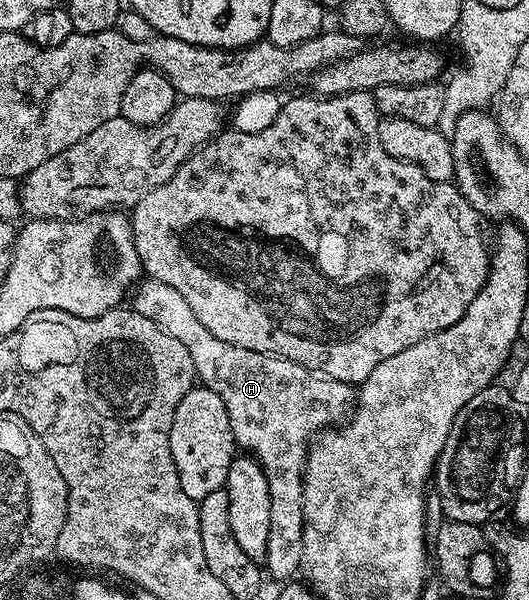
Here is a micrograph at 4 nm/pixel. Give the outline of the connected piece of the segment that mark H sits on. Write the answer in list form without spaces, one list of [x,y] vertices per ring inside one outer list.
[[[143,280],[133,290],[132,308],[144,315],[144,319],[152,319],[152,323],[168,331],[172,339],[180,339],[180,343],[188,347],[188,355],[192,355],[197,380],[205,388],[216,391],[220,399],[224,399],[224,407],[228,407],[228,419],[232,423],[235,446],[258,460],[264,471],[264,479],[268,479],[268,495],[272,495],[272,527],[268,531],[265,572],[269,576],[271,573],[274,577],[286,577],[282,579],[293,578],[290,576],[297,574],[302,564],[302,471],[306,464],[306,450],[319,431],[341,426],[349,418],[356,401],[355,386],[313,373],[310,369],[300,367],[300,363],[275,357],[273,353],[252,351],[224,343],[224,339],[216,339],[216,335],[212,335],[212,331],[208,331],[208,327],[196,319],[184,295],[168,287],[168,283]]]

